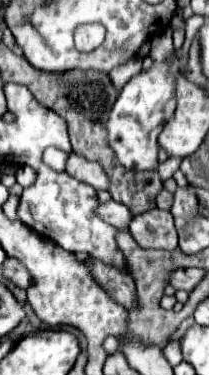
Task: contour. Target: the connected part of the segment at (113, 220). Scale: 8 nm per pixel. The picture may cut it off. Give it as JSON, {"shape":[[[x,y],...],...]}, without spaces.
{"shape":[[[107,201],[107,203],[101,203],[101,205],[97,205],[97,213],[99,213],[99,217],[103,217],[103,221],[107,221],[109,225],[113,225],[113,227],[127,227],[129,225],[129,221],[131,221],[131,211],[125,207],[125,205],[121,205],[121,203],[117,203],[117,201]]]}

